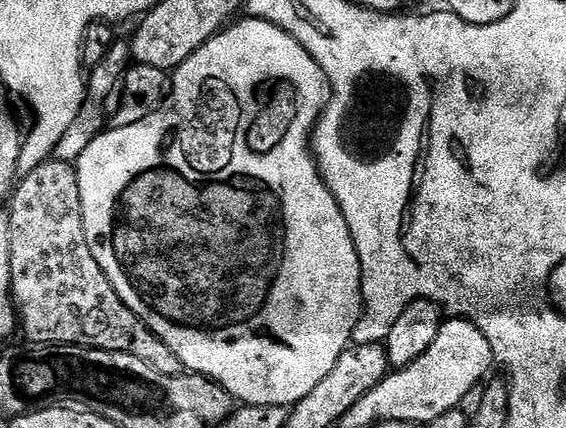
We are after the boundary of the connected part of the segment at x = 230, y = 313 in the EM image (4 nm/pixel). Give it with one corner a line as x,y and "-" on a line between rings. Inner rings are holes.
245,16
234,21
228,28
222,29
221,33
215,35
211,40
204,42
182,66
172,71
171,93
158,110
151,112
151,116
139,120
139,124
131,124
131,128
106,129
104,134
91,140
91,144
87,144
87,152
83,152
83,156
79,156
79,160
75,163
79,180
81,219
83,220
83,232
87,236
87,248
91,248
91,256
95,256
99,268
103,268
107,280
111,280
111,288
115,288
119,300
123,300
123,304
127,304
127,308
131,308
131,312
135,312
135,316
139,316
141,323
155,336
159,336
159,340
163,340
163,344
167,344
167,348
171,348
171,352
175,352
175,356
179,356
182,367
186,371
201,374
204,378
218,382
238,403
246,406
288,406
290,408
296,406
299,400
303,400
303,396
307,396
307,392
311,392
311,388
315,388
315,384
319,384
319,380
323,380
323,376
327,376
327,372
331,372
331,368
335,368
335,360
339,360
339,356
343,356
343,352
354,341
355,331
361,319
363,309
361,265
357,249
353,243
351,232
347,228
347,220
343,216
335,196
322,180
321,171
317,168
316,157
311,153
313,127
317,125
317,119
325,111
329,96
329,82
325,79
323,68
319,68
319,64
307,53
303,44
299,44
287,32
283,32
283,28
279,28
275,24
265,22
262,18

